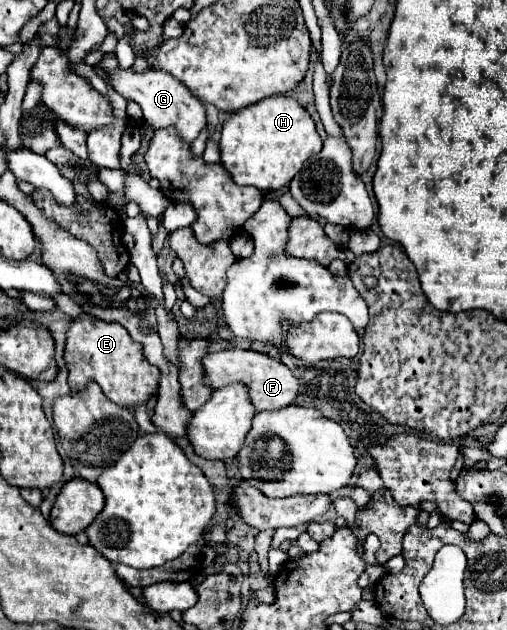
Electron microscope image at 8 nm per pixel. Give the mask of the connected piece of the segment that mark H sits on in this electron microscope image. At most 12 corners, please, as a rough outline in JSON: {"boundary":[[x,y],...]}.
{"boundary":[[277,95],[233,113],[221,163],[239,185],[287,187],[321,151],[317,123]]}

